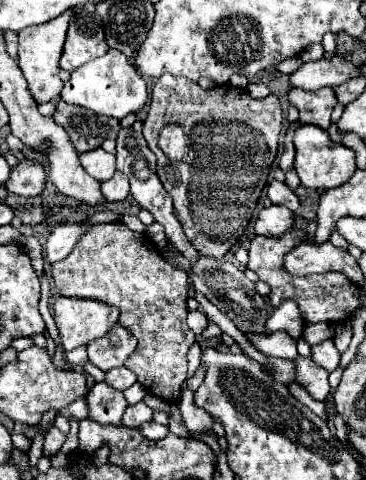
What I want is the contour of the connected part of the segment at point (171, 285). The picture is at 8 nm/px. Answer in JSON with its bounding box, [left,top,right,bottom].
[51,222,195,402]

